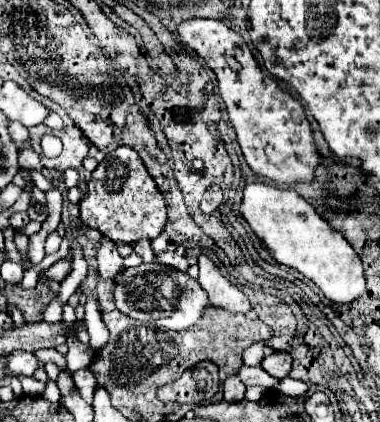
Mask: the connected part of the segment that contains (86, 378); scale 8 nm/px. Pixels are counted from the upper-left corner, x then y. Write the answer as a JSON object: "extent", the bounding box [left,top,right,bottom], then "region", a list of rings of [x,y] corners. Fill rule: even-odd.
{"extent":[72,368,96,404],"region":[[[82,368],[82,370],[74,372],[72,378],[74,378],[74,384],[76,384],[78,392],[82,394],[82,398],[84,398],[88,404],[92,404],[92,392],[94,392],[94,386],[96,386],[96,378],[94,378],[92,370]]]}

